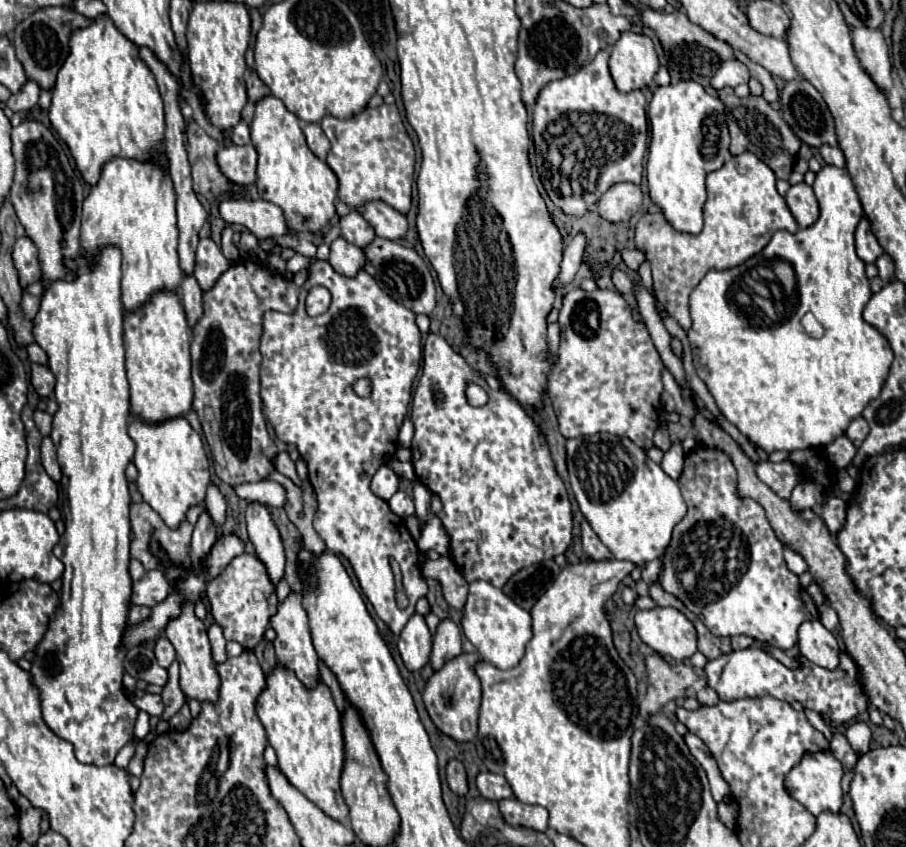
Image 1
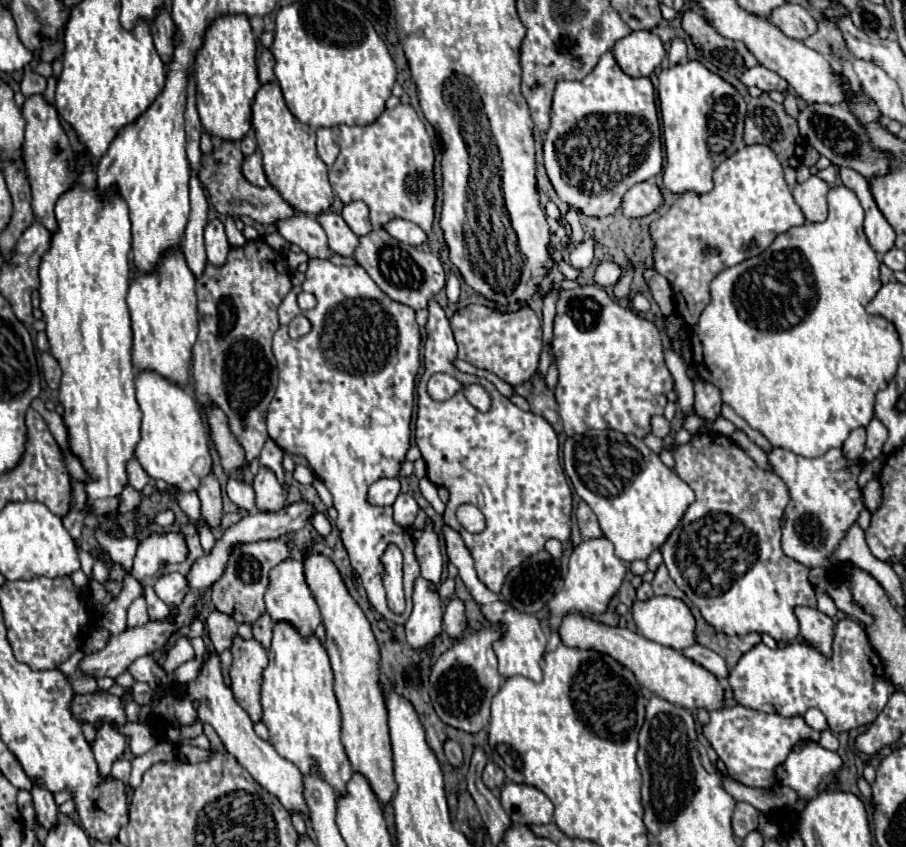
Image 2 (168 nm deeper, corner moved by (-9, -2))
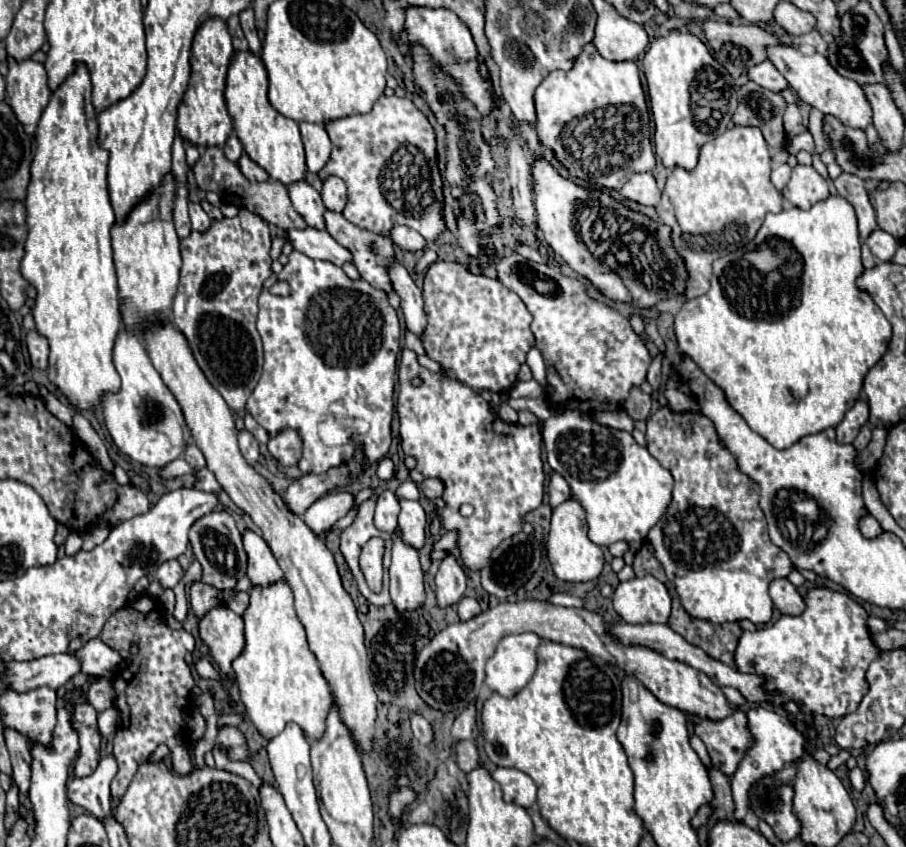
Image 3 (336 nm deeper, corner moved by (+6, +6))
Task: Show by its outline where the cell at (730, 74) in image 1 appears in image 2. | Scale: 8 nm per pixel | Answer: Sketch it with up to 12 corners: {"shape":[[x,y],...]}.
{"shape":[[756,65],[740,81],[760,91],[786,91],[788,83]]}

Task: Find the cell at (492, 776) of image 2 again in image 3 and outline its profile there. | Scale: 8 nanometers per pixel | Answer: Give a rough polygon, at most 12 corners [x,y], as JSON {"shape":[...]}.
{"shape":[[473,741],[457,743],[457,765],[463,773],[479,767]]}

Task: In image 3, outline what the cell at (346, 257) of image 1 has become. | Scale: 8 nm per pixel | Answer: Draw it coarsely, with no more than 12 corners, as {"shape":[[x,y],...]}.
{"shape":[[307,181],[287,187],[293,207],[313,229],[323,231],[325,205]]}

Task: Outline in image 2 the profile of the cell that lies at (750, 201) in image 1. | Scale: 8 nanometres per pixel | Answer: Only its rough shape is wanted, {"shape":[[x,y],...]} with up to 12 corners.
{"shape":[[768,145],[716,167],[650,225],[694,327],[720,271],[804,215]]}

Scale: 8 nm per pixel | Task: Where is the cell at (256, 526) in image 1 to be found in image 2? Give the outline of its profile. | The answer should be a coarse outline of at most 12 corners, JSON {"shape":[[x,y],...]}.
{"shape":[[268,467],[252,479],[258,509],[280,509],[284,487]]}

